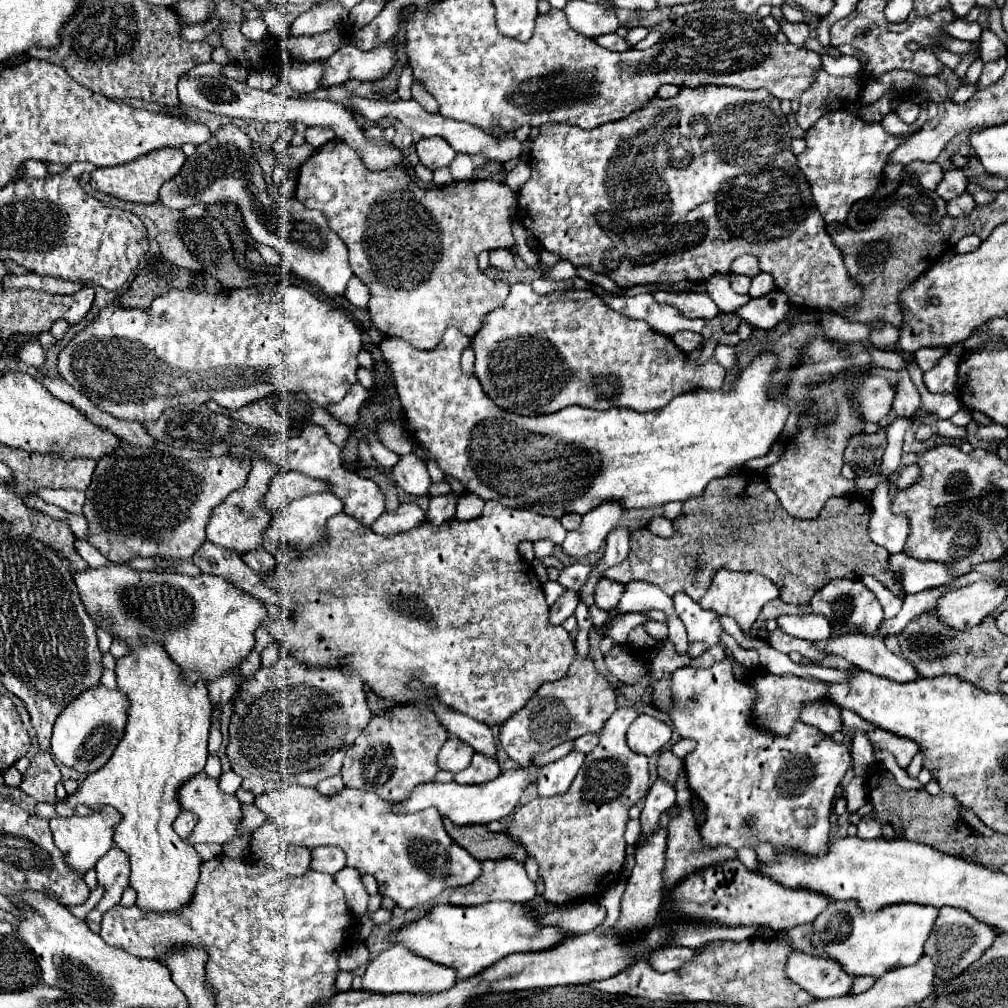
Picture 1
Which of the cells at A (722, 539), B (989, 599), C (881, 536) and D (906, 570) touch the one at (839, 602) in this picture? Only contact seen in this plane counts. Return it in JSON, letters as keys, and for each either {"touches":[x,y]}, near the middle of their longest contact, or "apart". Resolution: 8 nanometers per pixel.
{"A":{"touches":[832,580]},"B":"apart","C":"apart","D":"apart"}

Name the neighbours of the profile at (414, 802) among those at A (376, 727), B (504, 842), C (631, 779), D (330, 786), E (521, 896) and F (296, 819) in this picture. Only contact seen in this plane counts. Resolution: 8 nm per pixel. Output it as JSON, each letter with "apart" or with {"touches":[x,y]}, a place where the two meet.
{"A":{"touches":[415,788]},"B":{"touches":[463,824]},"C":{"touches":[513,811]},"D":"apart","E":"apart","F":{"touches":[419,810]}}

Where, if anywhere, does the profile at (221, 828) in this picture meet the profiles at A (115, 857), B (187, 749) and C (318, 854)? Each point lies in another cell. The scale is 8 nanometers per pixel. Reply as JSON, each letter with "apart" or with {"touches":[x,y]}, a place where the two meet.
{"A":"apart","B":{"touches":[185,781]},"C":"apart"}

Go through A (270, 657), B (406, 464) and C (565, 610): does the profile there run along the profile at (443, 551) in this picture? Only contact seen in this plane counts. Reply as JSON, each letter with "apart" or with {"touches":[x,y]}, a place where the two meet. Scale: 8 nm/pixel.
{"A":{"touches":[279,645]},"B":"apart","C":{"touches":[550,620]}}

